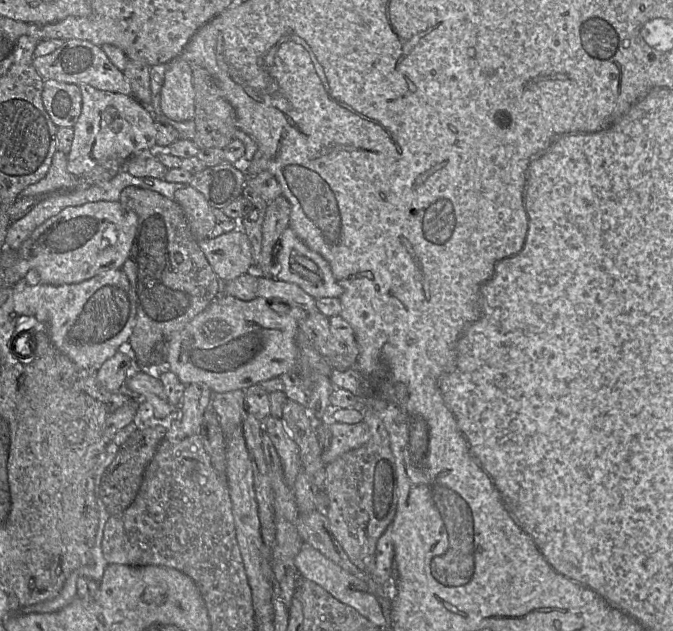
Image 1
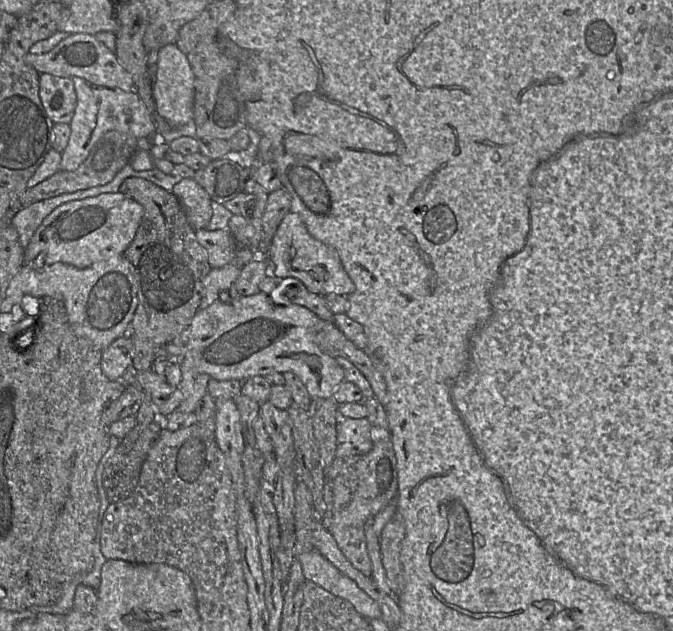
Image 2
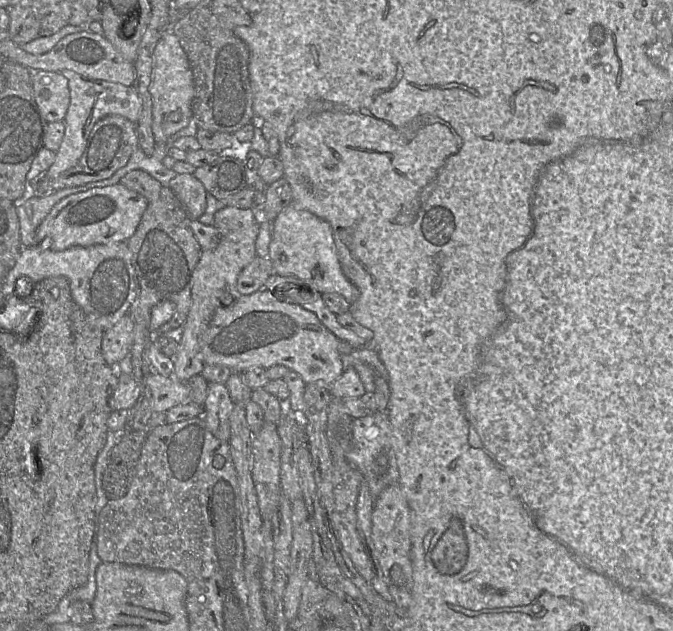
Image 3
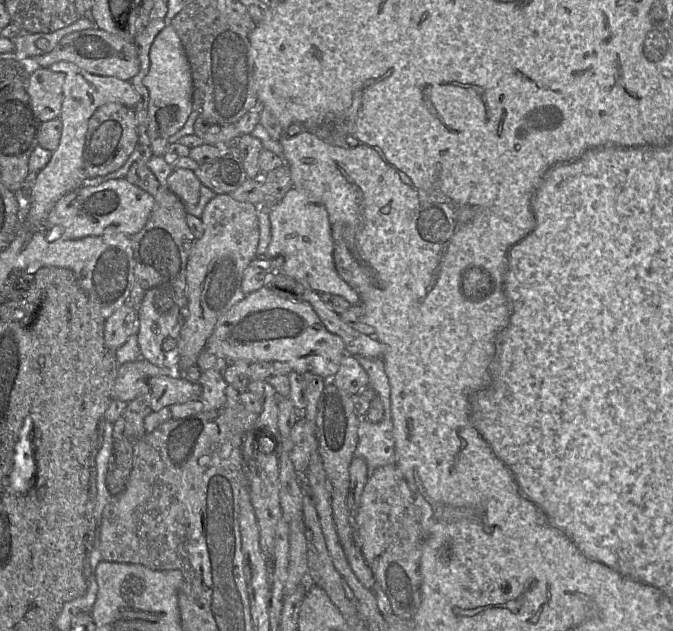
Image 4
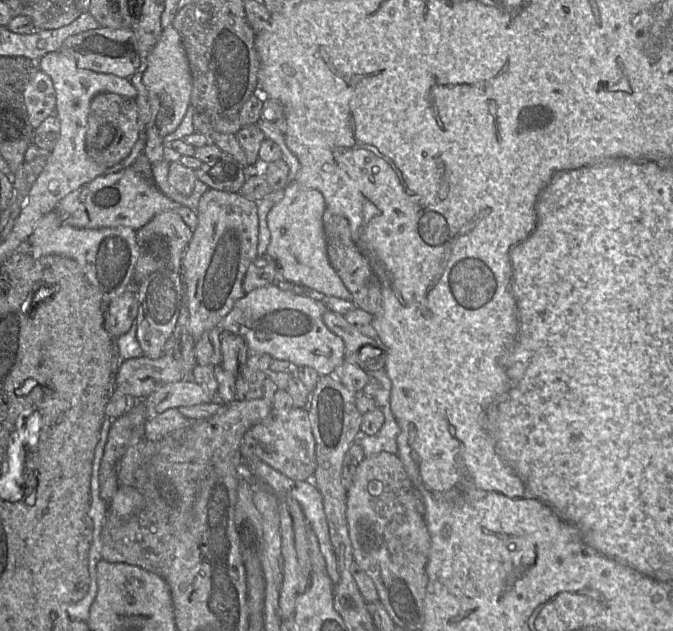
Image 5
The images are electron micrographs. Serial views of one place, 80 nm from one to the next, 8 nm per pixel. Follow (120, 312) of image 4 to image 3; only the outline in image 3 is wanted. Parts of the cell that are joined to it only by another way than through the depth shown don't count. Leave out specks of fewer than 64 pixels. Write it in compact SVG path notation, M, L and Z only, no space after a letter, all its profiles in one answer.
M124 315L113 327L103 333L102 354L108 365L115 367L129 353L134 342L134 321Z

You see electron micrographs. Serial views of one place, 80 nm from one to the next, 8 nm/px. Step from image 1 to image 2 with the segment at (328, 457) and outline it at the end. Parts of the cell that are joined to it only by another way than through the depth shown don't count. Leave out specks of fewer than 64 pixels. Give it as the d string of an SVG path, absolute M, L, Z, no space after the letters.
M340 417L336 424L335 457L364 455L373 448L375 442L389 437L389 429L372 426L367 418Z

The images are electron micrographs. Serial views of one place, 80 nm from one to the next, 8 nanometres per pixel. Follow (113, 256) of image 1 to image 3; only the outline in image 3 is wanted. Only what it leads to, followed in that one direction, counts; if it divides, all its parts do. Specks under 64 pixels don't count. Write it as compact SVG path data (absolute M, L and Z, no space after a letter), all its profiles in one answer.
M121 183L102 188L91 188L66 197L56 204L40 224L35 237L35 244L40 245L45 238L51 238L51 249L63 251L75 246L89 247L99 244L127 242L136 232L147 206L148 201L145 197L129 190Z

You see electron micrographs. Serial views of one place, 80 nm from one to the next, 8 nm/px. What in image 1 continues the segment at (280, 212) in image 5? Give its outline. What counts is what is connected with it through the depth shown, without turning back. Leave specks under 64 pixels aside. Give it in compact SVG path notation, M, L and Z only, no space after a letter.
M287 227L280 238L280 248L276 259L278 269L276 278L281 281L298 285L316 300L321 298L339 298L343 288L334 278L328 262L317 252L307 247L295 234L291 227Z

